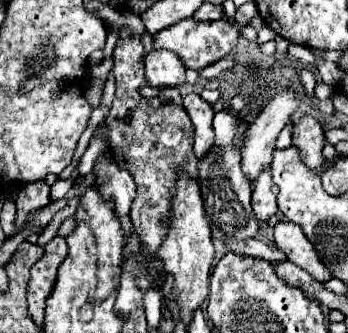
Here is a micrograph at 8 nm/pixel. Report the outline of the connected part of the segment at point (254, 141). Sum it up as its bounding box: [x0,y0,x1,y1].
[242,87,300,185]

